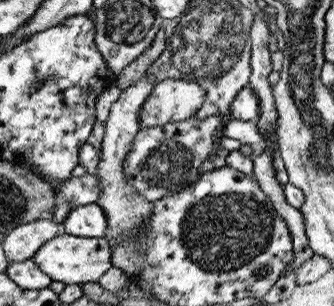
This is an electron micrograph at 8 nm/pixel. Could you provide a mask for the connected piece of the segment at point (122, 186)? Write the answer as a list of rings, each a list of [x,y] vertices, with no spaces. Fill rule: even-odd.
[[[144,73],[136,84],[120,92],[117,100],[110,106],[108,117],[103,123],[104,133],[102,143],[100,143],[98,163],[92,174],[95,174],[99,180],[99,196],[95,204],[101,207],[106,218],[104,237],[113,243],[133,241],[133,237],[137,235],[137,226],[143,224],[147,215],[151,215],[153,202],[147,202],[140,197],[139,193],[125,180],[121,167],[135,135],[140,131],[139,109],[146,96],[152,91],[153,85],[154,80]]]

